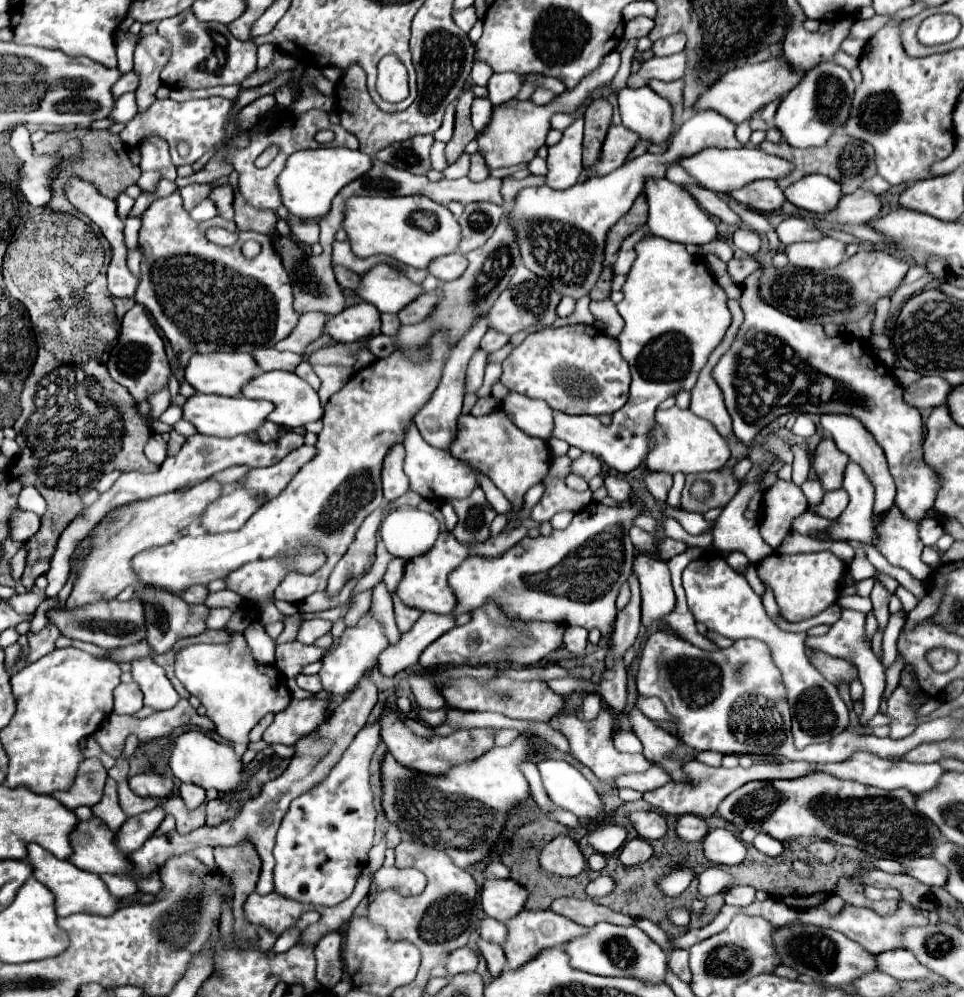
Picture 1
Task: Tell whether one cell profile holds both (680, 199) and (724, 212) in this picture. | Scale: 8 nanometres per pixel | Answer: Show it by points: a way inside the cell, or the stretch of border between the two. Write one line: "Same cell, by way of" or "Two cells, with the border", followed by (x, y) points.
Two cells, with the border (683, 185), (688, 194), (691, 194), (692, 198), (698, 203), (698, 206), (703, 208), (708, 214), (711, 214), (717, 221)

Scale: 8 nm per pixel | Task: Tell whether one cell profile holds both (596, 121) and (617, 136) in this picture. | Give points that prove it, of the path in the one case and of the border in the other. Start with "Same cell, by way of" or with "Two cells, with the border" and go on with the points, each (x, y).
Two cells, with the border (594, 170), (596, 164), (600, 161), (604, 140), (608, 135), (608, 130), (610, 129), (611, 125)

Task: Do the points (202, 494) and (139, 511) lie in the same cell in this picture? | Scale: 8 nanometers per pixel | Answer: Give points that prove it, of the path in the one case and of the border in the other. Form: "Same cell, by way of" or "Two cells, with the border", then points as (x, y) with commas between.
Same cell, by way of (170, 507)

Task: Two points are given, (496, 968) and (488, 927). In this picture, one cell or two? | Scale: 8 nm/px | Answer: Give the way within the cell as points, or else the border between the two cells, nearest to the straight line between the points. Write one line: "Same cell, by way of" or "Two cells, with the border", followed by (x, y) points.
Two cells, with the border (476, 936), (482, 937), (484, 940), (493, 942), (494, 944), (503, 945)

